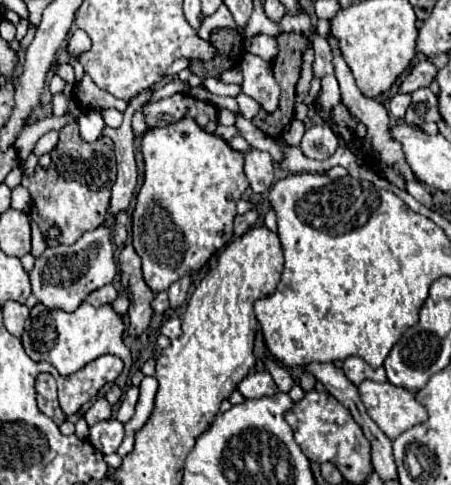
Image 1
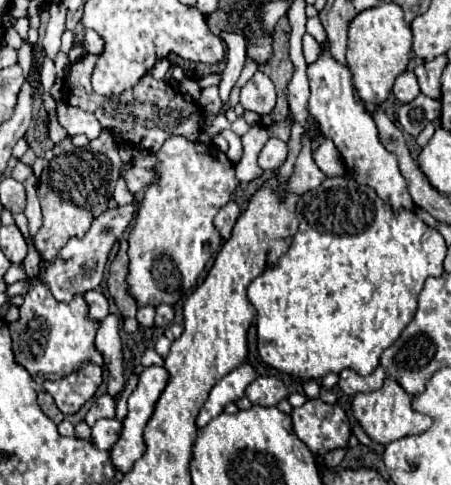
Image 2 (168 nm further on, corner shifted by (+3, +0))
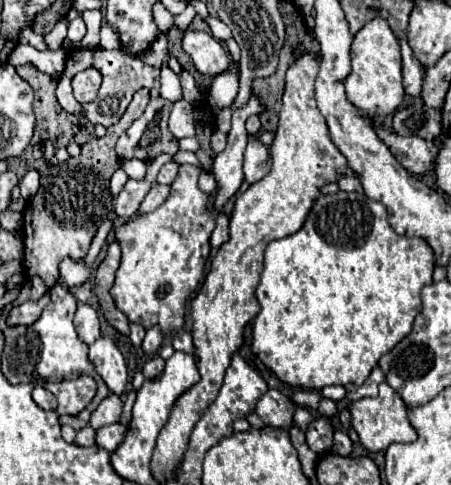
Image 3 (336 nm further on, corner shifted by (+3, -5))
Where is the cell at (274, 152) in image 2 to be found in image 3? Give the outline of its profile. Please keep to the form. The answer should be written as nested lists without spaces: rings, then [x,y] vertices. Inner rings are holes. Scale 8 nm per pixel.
[[[249,141],[243,159],[243,177],[249,185],[269,173],[269,149],[261,141]]]

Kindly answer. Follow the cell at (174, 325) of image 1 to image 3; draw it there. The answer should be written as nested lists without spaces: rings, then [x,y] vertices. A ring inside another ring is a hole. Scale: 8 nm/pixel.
[[[177,331],[173,333],[173,341],[171,341],[173,349],[175,351],[183,351],[183,353],[193,353],[195,347],[193,347],[193,339],[191,339],[191,333],[189,331]]]

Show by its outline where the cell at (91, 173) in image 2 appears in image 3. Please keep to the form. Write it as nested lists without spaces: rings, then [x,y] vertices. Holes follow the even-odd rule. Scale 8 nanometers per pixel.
[[[139,89],[119,123],[111,125],[103,137],[91,139],[83,145],[81,157],[71,157],[63,165],[45,165],[41,169],[41,189],[27,205],[25,213],[25,273],[29,277],[39,275],[47,287],[53,287],[59,279],[59,263],[65,257],[83,259],[91,245],[91,239],[99,225],[107,219],[109,203],[113,203],[109,191],[109,177],[121,167],[121,161],[115,153],[115,143],[119,135],[145,111],[149,103],[149,91]],[[29,225],[31,225],[31,245],[29,245]]]

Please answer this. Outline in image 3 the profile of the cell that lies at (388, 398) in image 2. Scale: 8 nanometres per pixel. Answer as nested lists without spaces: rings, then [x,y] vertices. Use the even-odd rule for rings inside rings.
[[[381,383],[379,395],[375,399],[359,399],[351,403],[349,411],[351,411],[351,427],[357,431],[359,443],[367,451],[377,453],[385,451],[391,443],[411,443],[417,439],[417,433],[407,419],[407,407],[403,399],[387,383]]]

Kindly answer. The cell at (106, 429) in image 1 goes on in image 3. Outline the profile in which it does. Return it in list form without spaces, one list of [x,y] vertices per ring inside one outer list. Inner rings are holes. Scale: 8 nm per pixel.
[[[113,423],[113,425],[107,425],[107,427],[101,427],[97,431],[97,445],[105,447],[107,451],[115,451],[119,447],[119,443],[123,441],[125,437],[125,427],[121,423]]]

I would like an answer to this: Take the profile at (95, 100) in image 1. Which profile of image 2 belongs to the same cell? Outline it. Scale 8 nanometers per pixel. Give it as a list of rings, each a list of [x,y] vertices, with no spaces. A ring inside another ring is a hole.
[[[87,54],[83,60],[75,62],[69,68],[65,82],[63,82],[63,98],[69,106],[77,106],[81,110],[95,114],[97,120],[101,122],[101,126],[107,130],[123,128],[125,142],[143,146],[149,152],[161,148],[161,144],[169,136],[185,136],[189,140],[199,138],[199,134],[201,134],[201,108],[195,102],[187,104],[183,94],[179,90],[175,90],[169,82],[165,82],[165,80],[159,82],[159,80],[153,80],[149,74],[145,74],[133,90],[127,90],[121,96],[113,96],[113,98],[99,96],[91,88],[91,72],[93,72],[95,62],[97,62],[97,56]]]

